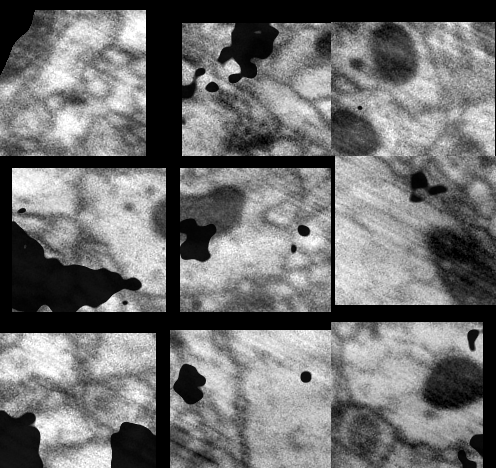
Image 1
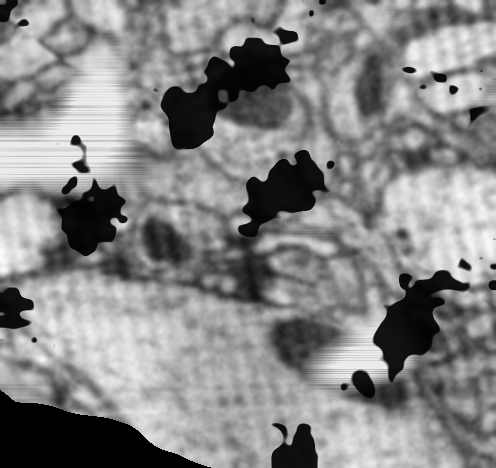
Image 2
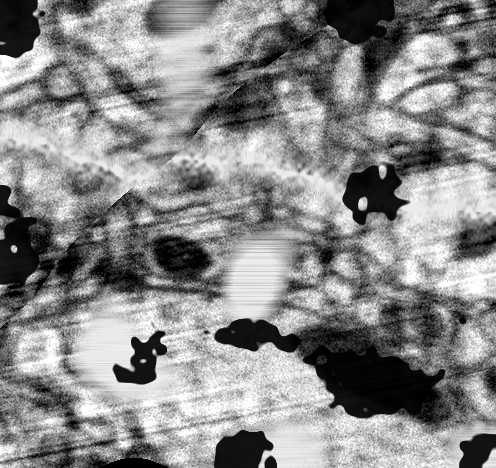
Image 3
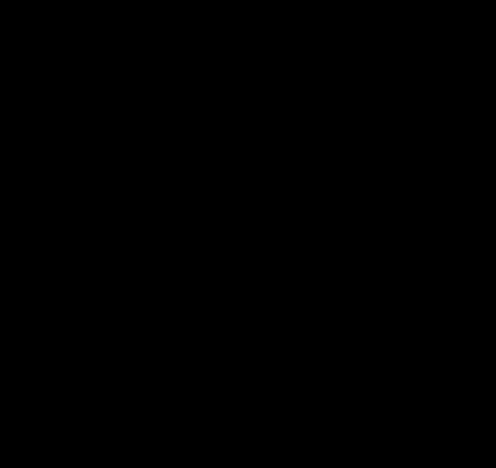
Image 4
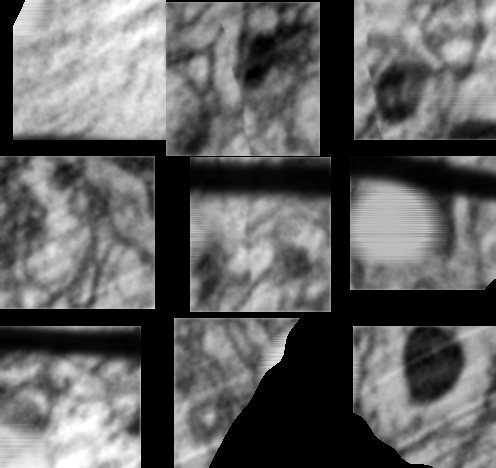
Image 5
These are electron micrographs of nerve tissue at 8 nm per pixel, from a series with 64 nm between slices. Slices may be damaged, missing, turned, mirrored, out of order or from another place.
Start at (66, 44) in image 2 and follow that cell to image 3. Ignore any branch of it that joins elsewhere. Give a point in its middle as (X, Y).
(61, 82)

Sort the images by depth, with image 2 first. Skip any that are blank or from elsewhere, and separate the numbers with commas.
2, 3, 1, 5

